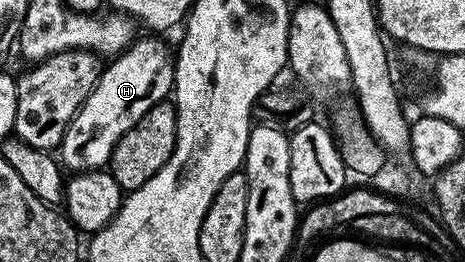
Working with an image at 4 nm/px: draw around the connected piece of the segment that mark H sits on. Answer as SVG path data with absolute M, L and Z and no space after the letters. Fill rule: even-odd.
M138 38L126 51L121 52L110 62L113 63L110 67L108 64L102 70L92 93L68 123L65 136L62 137L59 146L59 159L70 172L102 170L108 164L109 158L113 156L113 150L119 141L119 137L123 137L123 133L127 133L127 129L136 125L155 104L164 103L170 98L175 87L173 82L174 52L171 47L169 51L168 45L161 40L164 38L149 38L153 39Z

